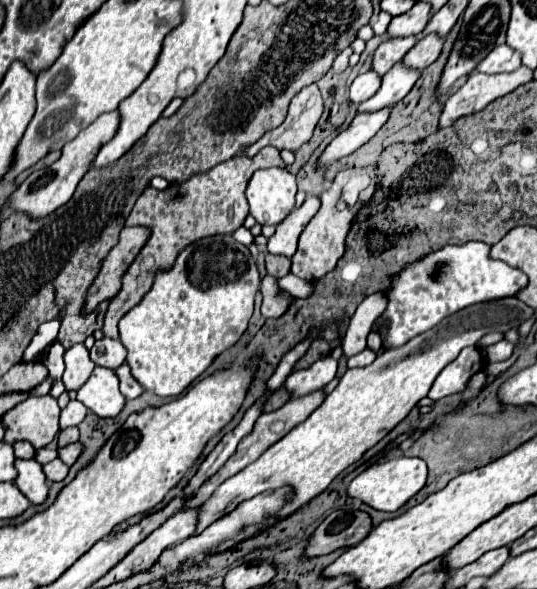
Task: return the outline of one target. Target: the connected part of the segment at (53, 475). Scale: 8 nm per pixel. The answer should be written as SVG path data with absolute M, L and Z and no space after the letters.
M54 458L52 462L44 464L44 474L46 474L46 478L48 478L50 482L60 482L60 480L66 478L68 466L66 466L60 458Z

